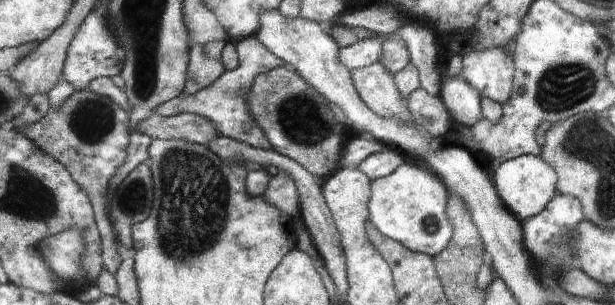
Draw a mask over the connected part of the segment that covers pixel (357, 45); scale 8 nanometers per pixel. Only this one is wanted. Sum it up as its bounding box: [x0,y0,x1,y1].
[339,33,388,70]

